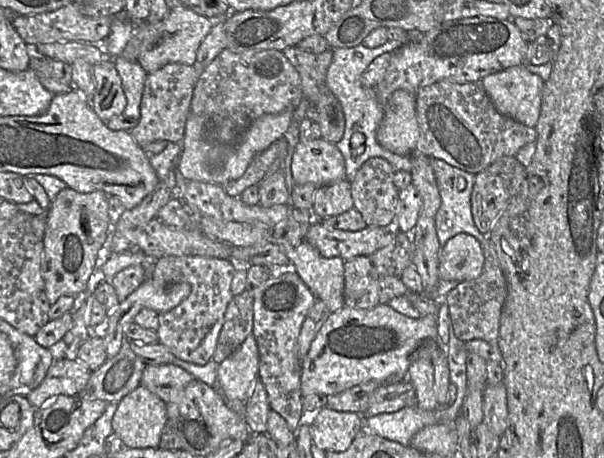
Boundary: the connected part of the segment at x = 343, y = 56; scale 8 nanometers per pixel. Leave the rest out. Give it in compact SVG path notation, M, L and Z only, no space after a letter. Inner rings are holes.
M387 41L377 48L367 48L363 44L351 48L333 49L333 59L326 74L326 85L334 96L339 100L345 116L345 130L342 139L336 143L337 148L342 153L345 160L346 181L352 183L358 171L369 159L380 157L387 160L394 169L394 175L399 171L410 172L413 166L411 156L394 154L384 149L376 139L376 131L383 119L384 107L379 103L375 94L374 87L364 87L361 82L361 76L368 65L378 56L384 53L393 53L403 44L398 41ZM354 133L361 133L364 136L363 145L355 148L356 155L352 156L349 151L348 143Z

